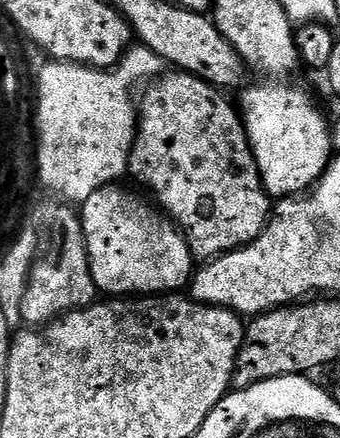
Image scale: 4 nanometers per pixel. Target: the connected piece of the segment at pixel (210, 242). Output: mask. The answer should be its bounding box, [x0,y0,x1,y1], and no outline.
[129,69,273,261]

